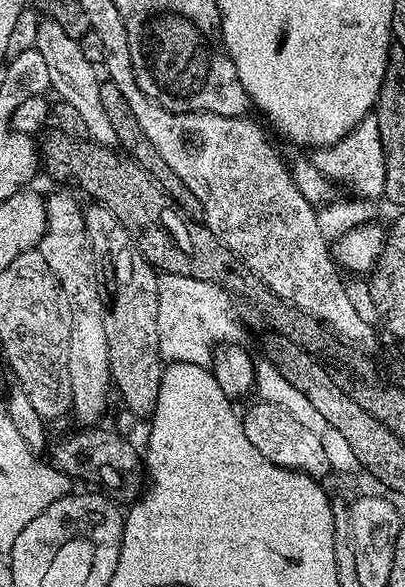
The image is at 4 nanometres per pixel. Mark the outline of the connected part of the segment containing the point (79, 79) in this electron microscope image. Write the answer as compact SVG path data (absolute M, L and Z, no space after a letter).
M44 19L40 21L36 36L36 48L48 67L50 89L55 96L69 106L80 111L81 118L85 121L88 139L97 144L107 147L114 147L118 140L116 130L109 122L109 116L104 112L104 106L101 104L100 86L102 79L97 74L97 66L86 61L85 54L81 51L78 39L73 38L61 29L59 24L54 21Z

